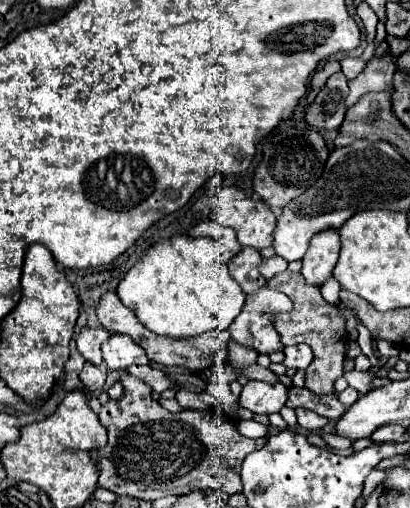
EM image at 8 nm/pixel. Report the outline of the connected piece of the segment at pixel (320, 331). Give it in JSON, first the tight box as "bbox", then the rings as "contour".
{"bbox":[267,269,347,395],"contour":[[[285,269],[279,275],[275,275],[273,279],[269,279],[267,287],[285,293],[293,301],[293,309],[289,313],[279,313],[273,317],[273,325],[281,337],[281,343],[285,347],[307,343],[313,349],[315,357],[313,357],[309,369],[305,369],[305,387],[309,391],[313,391],[315,395],[333,393],[335,379],[343,375],[345,343],[347,343],[345,317],[341,315],[341,311],[335,305],[331,305],[323,299],[317,285],[309,285],[301,273],[293,273],[293,271]]]}

